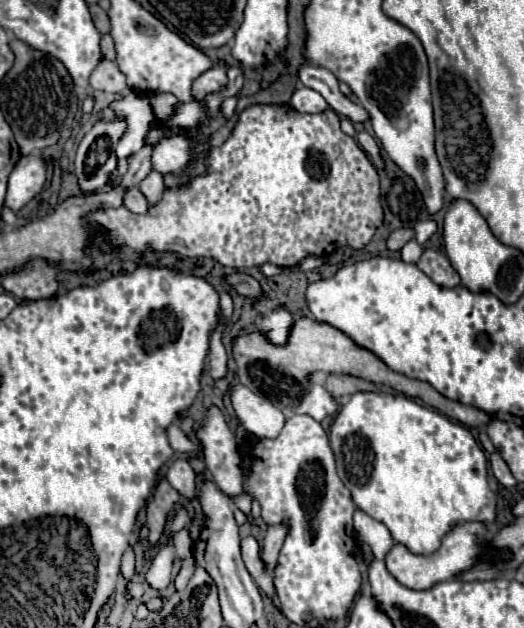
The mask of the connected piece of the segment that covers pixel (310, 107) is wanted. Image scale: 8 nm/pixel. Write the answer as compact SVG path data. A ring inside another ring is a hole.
M298 86L298 90L294 92L292 100L290 100L290 106L298 112L310 112L310 114L316 114L316 112L324 112L328 106L326 106L326 100L316 92L316 90L310 90L306 86Z

